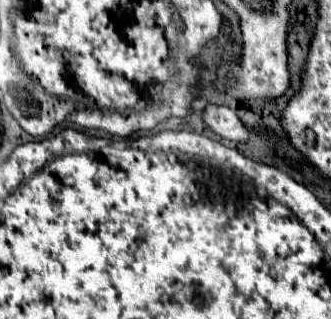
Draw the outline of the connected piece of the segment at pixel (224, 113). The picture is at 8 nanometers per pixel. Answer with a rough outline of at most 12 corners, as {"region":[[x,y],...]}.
{"region":[[206,105],[202,121],[220,137],[246,141],[248,131],[226,105]]}

